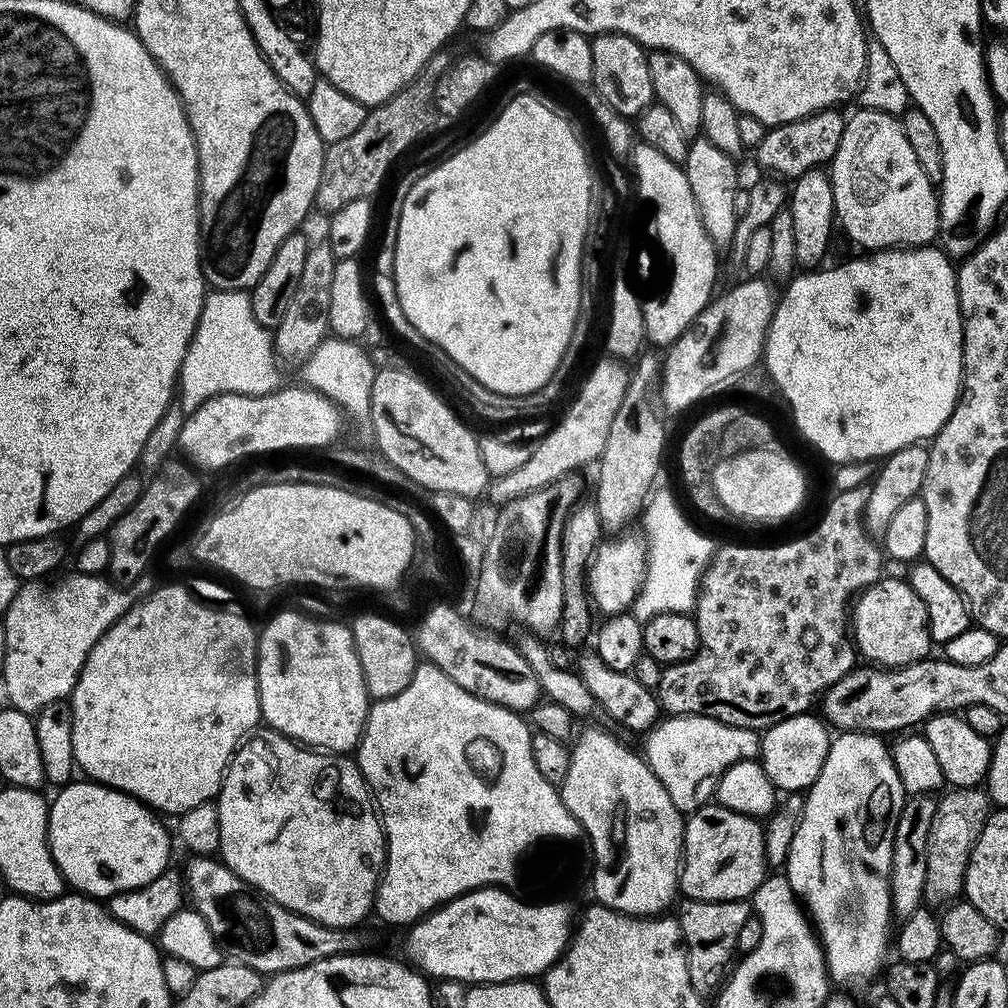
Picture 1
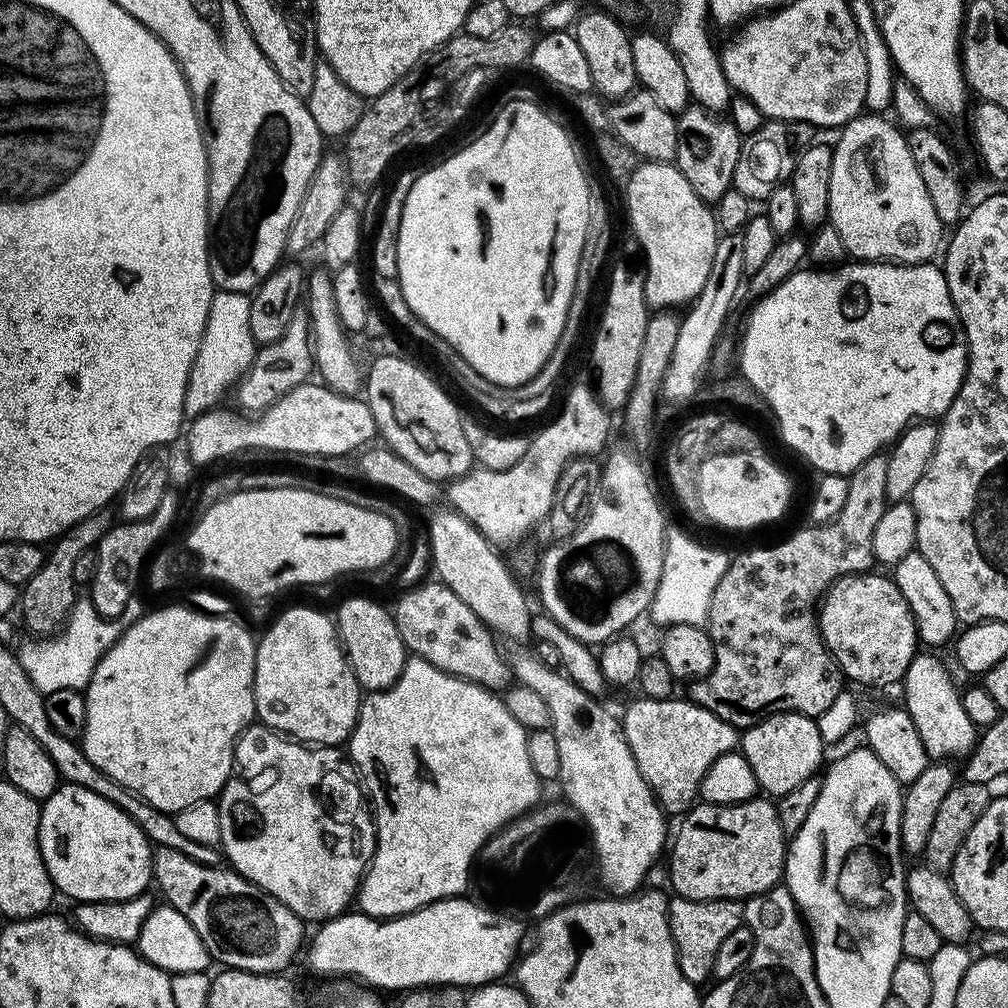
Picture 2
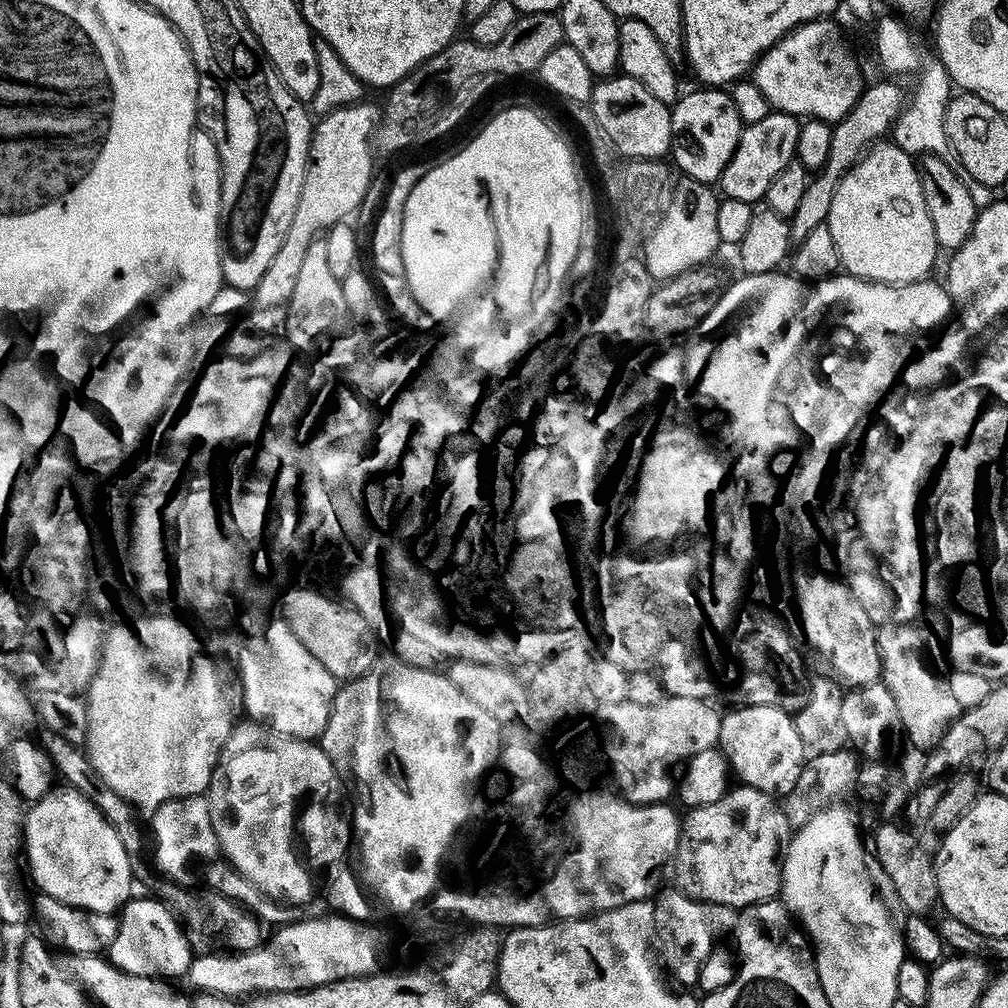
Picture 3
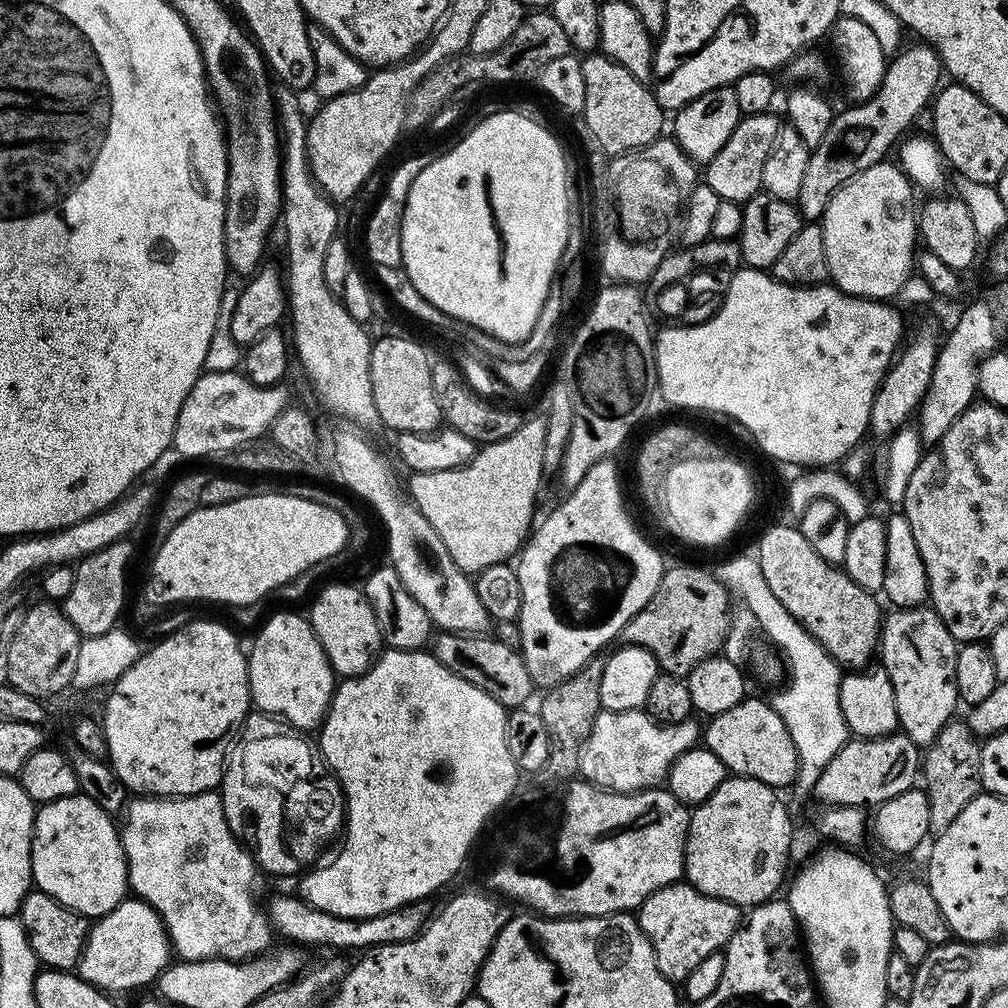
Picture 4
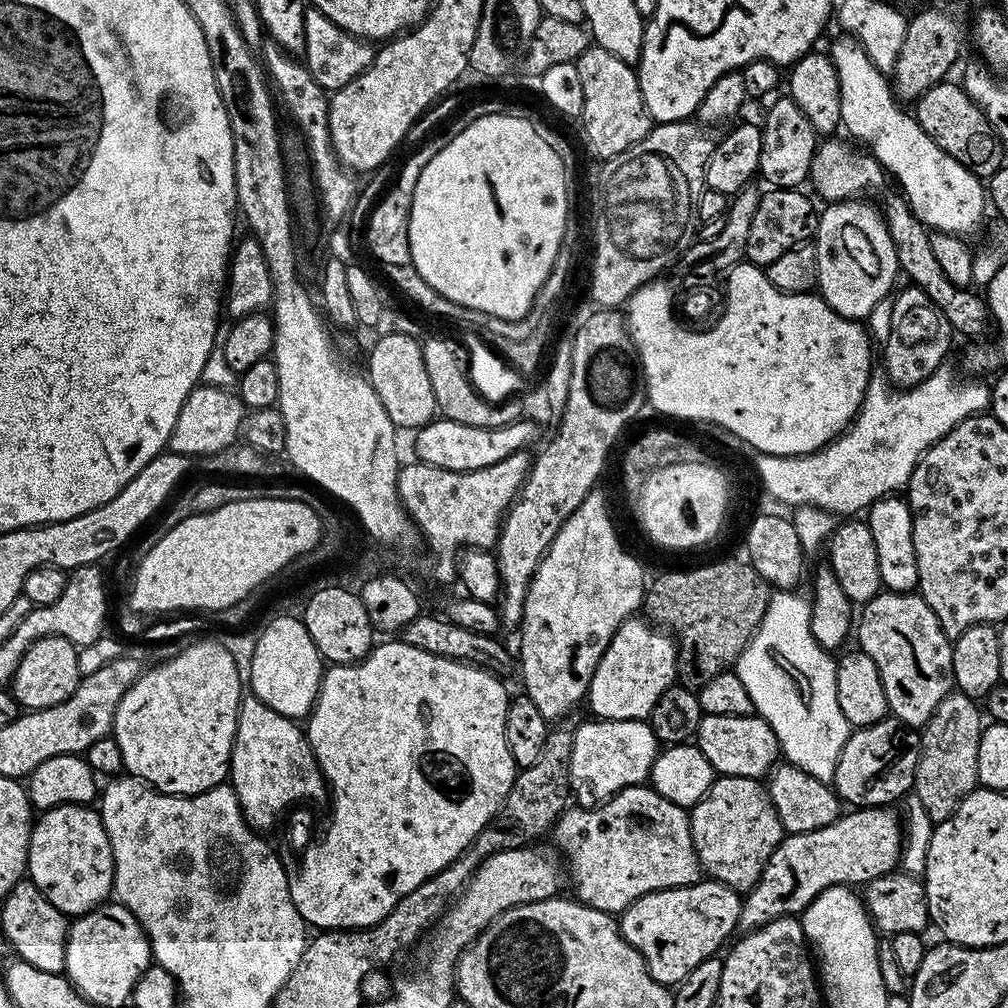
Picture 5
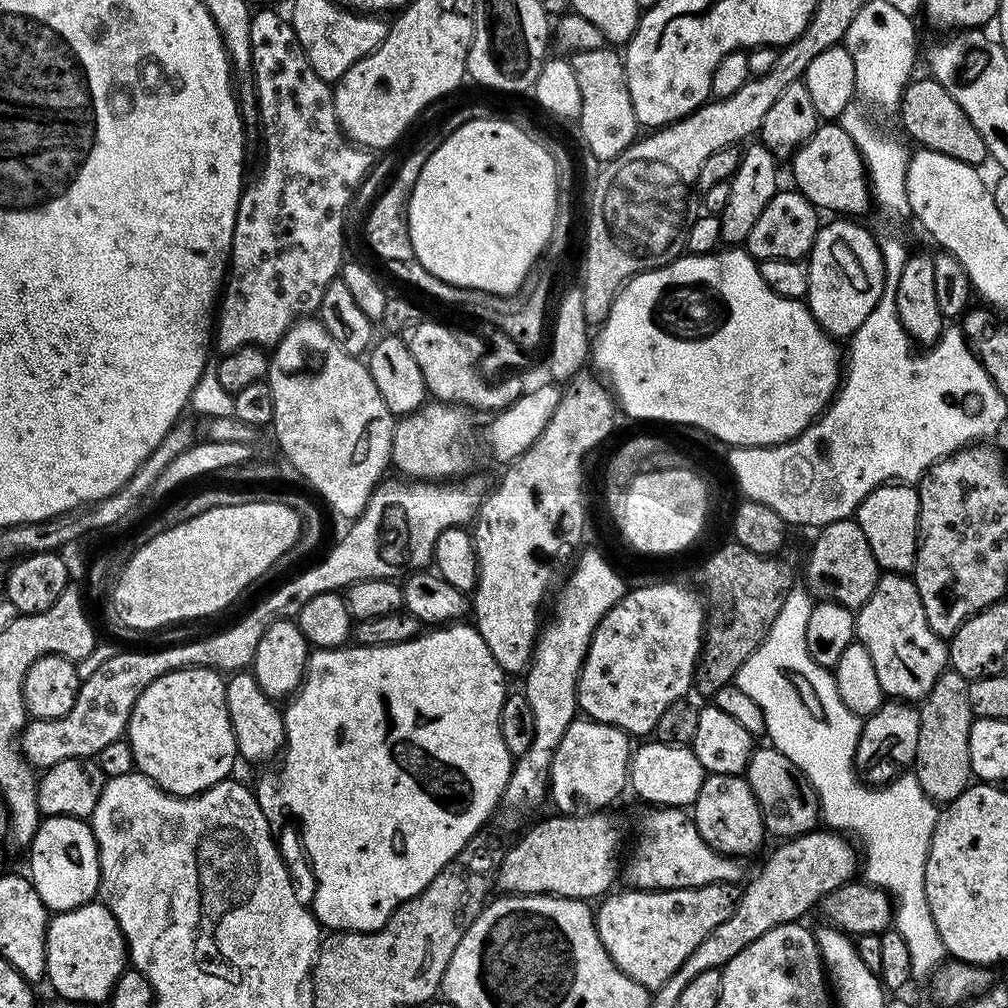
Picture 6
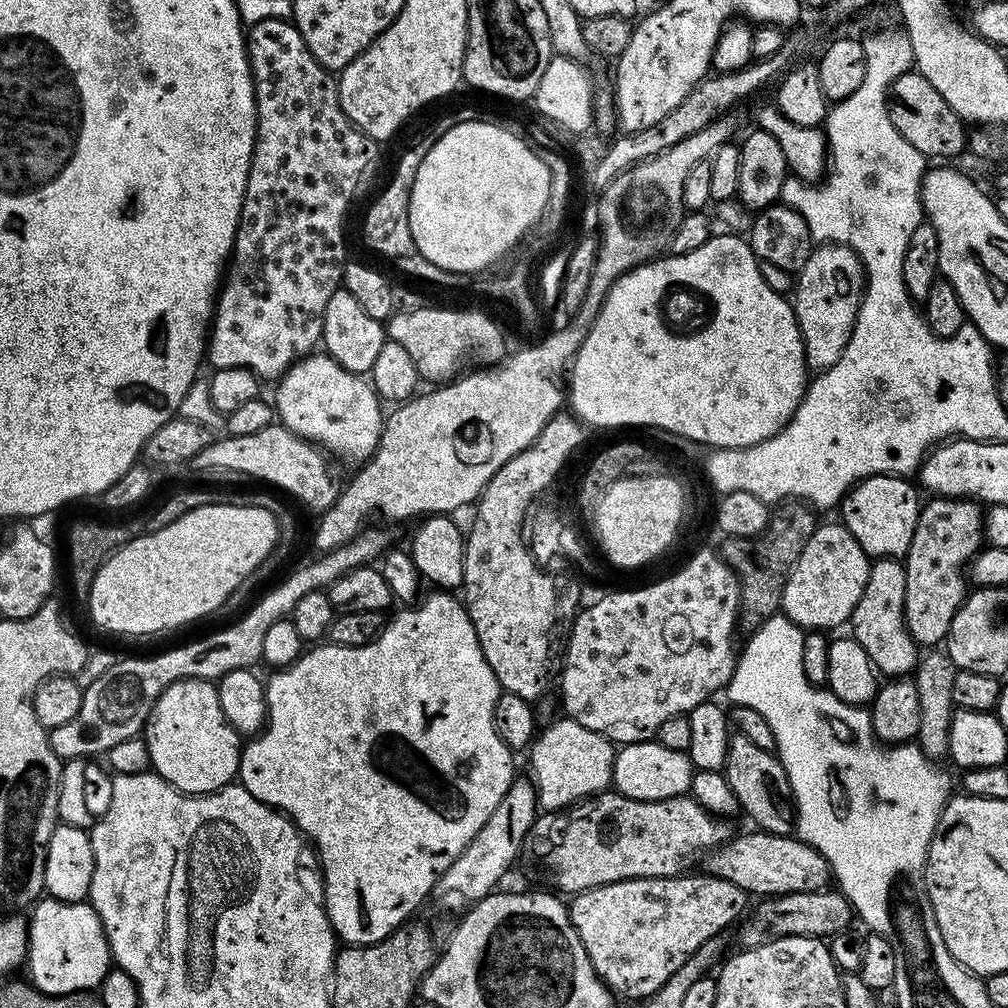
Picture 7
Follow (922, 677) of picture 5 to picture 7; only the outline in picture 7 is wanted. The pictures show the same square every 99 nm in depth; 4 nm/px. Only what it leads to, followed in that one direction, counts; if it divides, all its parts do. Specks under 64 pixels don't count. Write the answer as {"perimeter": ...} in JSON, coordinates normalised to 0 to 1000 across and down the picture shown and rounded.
{"perimeter":[[[889,554],[866,555],[861,565],[859,585],[855,585],[855,593],[845,607],[843,627],[855,645],[859,645],[870,668],[877,673],[900,672],[911,658],[911,640],[897,616],[898,589],[899,565],[896,559]]]}

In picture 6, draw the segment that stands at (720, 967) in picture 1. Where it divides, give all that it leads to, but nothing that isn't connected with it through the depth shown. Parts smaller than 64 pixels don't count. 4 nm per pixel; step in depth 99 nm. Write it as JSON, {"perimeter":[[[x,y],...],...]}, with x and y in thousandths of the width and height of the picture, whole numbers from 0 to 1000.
{"perimeter":[[[725,877],[656,885],[618,884],[608,884],[594,894],[595,902],[589,905],[593,931],[597,931],[597,938],[601,938],[613,962],[644,982],[657,979],[700,929],[724,911],[732,892]]]}

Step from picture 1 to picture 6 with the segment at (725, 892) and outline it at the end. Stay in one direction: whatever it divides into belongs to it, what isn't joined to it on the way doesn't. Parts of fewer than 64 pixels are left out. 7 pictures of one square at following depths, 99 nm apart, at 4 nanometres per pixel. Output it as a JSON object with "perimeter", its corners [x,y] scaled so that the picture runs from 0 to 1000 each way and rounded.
{"perimeter":[[[699,769],[696,784],[692,784],[692,792],[685,799],[685,809],[690,814],[690,822],[698,834],[720,849],[739,851],[758,837],[758,813],[737,769]]]}

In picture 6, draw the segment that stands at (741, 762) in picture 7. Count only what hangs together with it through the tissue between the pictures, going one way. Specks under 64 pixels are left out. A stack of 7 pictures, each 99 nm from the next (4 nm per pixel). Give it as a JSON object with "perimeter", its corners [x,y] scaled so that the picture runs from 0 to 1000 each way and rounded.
{"perimeter":[[[765,740],[751,741],[742,753],[740,773],[748,792],[754,801],[754,807],[758,813],[759,822],[766,825],[772,831],[785,831],[800,828],[814,816],[813,794],[810,791],[810,785],[804,780],[804,776],[776,748]]]}

